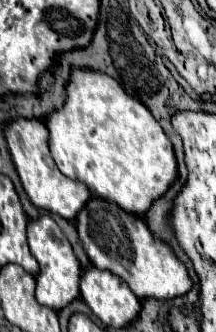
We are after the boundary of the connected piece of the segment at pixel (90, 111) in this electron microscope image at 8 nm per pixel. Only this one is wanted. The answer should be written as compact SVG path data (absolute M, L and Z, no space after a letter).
M73 69L67 83L67 101L61 109L53 111L45 125L49 129L49 147L59 171L71 179L79 179L89 185L89 189L107 201L117 203L127 213L145 215L155 199L159 199L177 177L177 161L173 145L165 131L159 127L155 117L147 111L143 103L123 93L115 85L115 79L99 71Z

